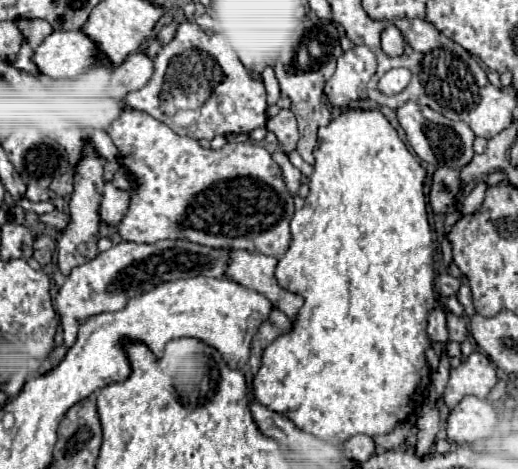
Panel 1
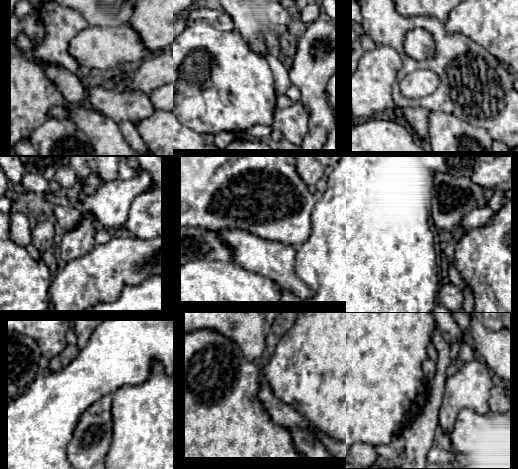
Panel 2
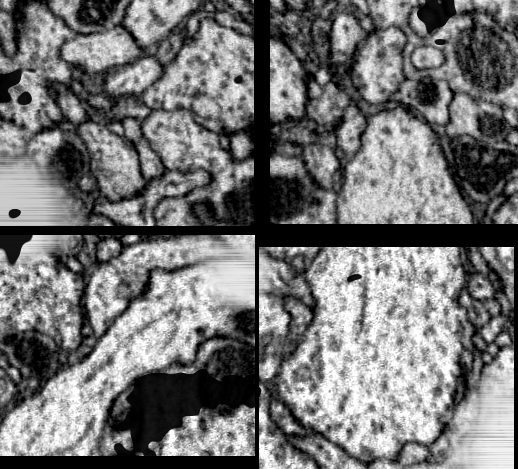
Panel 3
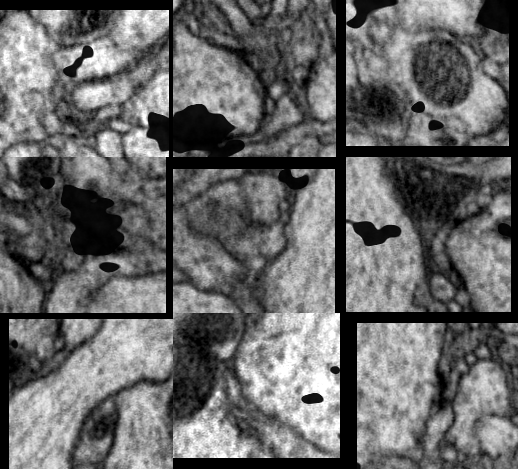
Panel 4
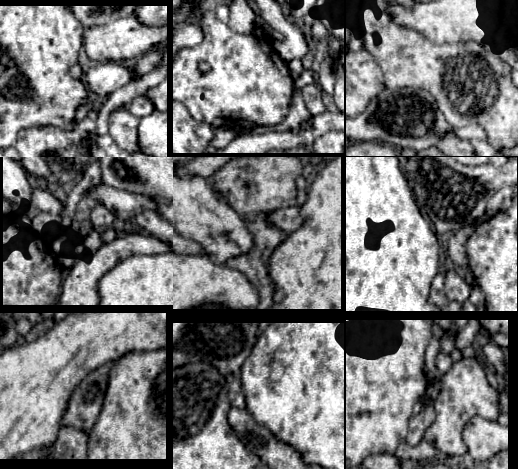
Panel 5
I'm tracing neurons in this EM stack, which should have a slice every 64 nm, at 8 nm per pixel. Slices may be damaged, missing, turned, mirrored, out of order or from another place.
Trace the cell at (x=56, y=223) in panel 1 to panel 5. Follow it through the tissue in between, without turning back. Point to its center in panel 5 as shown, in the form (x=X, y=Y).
(x=101, y=217)

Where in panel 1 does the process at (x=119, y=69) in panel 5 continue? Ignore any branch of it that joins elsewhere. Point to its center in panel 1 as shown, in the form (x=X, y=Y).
(x=135, y=73)

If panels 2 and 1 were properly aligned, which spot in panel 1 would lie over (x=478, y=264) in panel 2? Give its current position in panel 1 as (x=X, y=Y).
(x=474, y=253)

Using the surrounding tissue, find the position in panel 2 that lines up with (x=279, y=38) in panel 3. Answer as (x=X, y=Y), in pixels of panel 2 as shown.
(x=255, y=45)

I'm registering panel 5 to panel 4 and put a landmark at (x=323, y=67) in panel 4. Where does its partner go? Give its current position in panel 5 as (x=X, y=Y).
(x=351, y=62)

